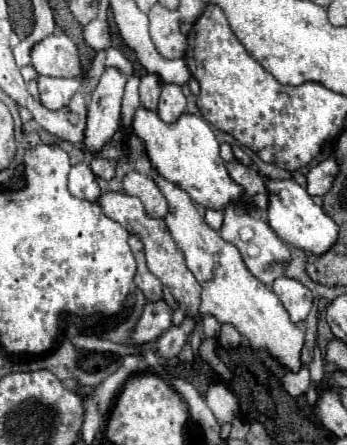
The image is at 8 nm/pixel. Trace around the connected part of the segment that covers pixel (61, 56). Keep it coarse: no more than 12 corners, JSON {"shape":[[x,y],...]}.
{"shape":[[66,34],[32,48],[40,76],[80,78],[80,56]]}

